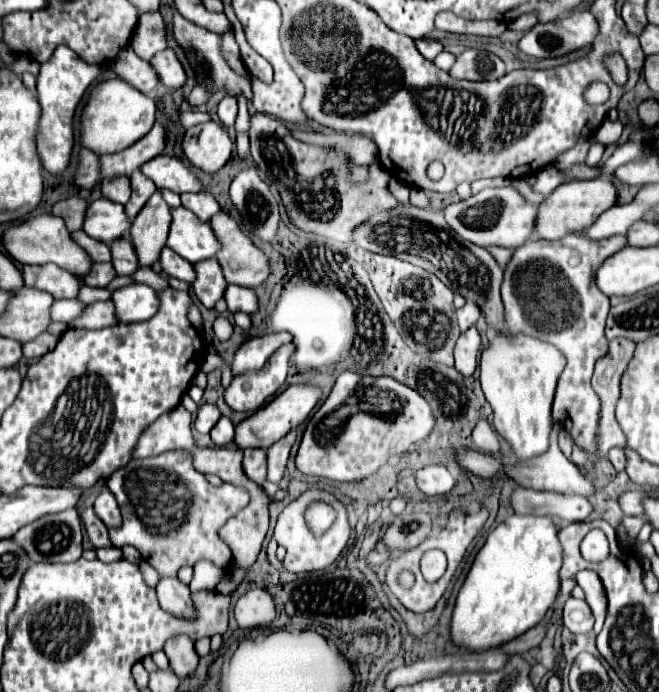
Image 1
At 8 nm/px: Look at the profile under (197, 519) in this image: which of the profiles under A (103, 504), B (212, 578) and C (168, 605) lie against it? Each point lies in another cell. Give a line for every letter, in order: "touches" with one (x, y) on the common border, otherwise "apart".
A: touches (118, 507)
B: touches (212, 564)
C: touches (167, 577)

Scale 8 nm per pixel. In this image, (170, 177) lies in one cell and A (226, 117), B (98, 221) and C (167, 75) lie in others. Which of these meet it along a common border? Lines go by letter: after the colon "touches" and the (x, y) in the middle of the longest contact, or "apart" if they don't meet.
A: apart
B: apart
C: apart

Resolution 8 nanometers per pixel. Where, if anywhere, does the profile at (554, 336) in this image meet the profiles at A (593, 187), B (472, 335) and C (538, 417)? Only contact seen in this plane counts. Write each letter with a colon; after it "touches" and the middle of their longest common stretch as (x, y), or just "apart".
A: touches (555, 241)
B: apart
C: touches (557, 350)

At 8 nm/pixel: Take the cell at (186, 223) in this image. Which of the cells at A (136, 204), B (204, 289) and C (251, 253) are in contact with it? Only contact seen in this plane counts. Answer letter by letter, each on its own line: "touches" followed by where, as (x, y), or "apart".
A: apart
B: touches (203, 260)
C: touches (216, 237)

